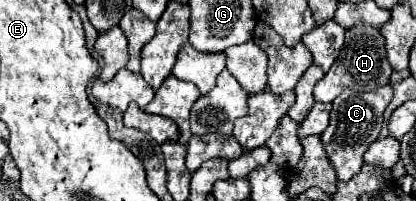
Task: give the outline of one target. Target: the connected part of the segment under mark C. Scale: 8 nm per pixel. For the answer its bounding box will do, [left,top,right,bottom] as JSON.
[321,85,393,181]

